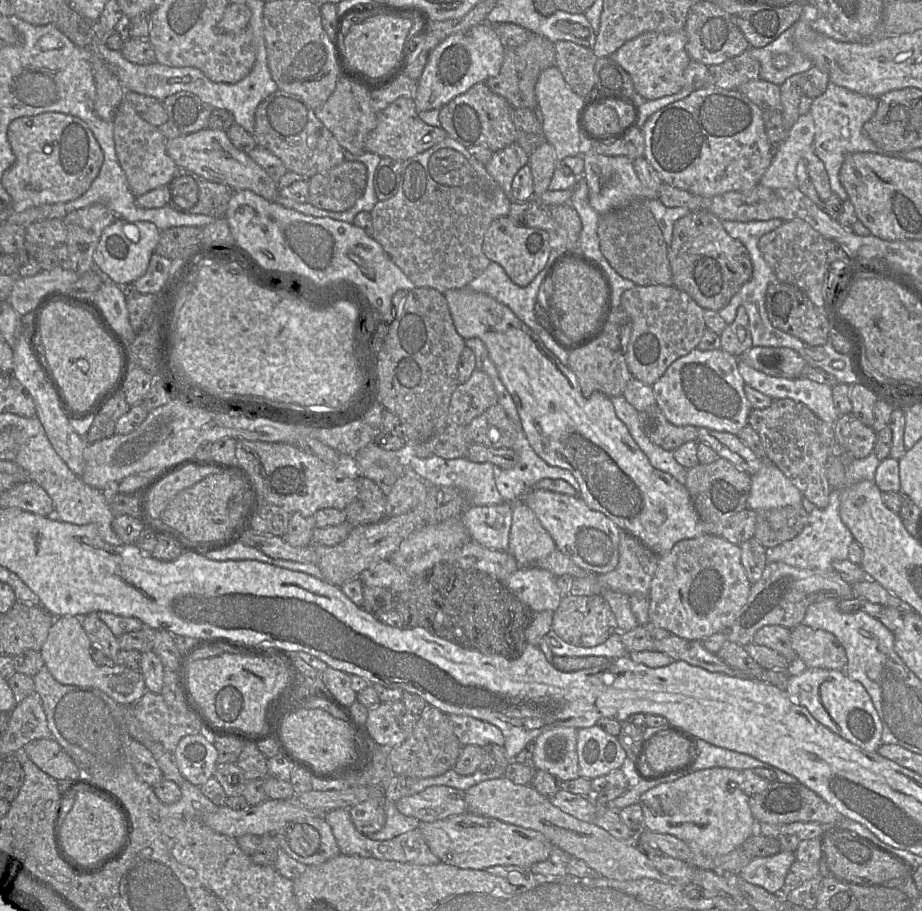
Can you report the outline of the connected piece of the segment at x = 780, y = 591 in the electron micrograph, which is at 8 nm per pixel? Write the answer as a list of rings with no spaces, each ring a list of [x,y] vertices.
[[[784,562],[767,563],[761,578],[751,585],[747,602],[732,625],[706,637],[702,644],[708,651],[717,653],[727,641],[745,646],[752,642],[755,633],[766,625],[781,625],[791,629],[802,622],[812,603],[825,598],[854,598],[852,586],[833,569],[814,571]]]

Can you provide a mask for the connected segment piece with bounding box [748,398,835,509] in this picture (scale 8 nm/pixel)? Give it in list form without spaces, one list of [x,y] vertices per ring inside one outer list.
[[[790,398],[773,400],[773,403],[764,409],[752,409],[748,417],[748,425],[760,437],[766,453],[765,460],[776,465],[802,495],[818,509],[826,508],[831,493],[826,477],[826,462],[835,451],[834,425],[821,420],[805,404]]]

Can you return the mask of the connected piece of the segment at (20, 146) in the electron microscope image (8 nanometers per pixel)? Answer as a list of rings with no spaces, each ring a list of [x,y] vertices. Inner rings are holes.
[[[45,112],[13,120],[7,131],[15,156],[14,164],[2,175],[2,185],[11,197],[11,211],[52,206],[82,196],[98,176],[103,151],[87,124],[60,112]]]

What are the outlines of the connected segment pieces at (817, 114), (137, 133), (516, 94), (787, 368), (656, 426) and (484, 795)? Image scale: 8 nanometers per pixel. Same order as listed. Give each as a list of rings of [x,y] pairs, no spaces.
[[[831,82],[828,83],[825,92],[815,98],[810,106],[809,113],[815,124],[813,151],[824,163],[832,192],[842,201],[848,199],[848,194],[839,179],[845,156],[855,152],[886,154],[862,134],[863,125],[875,114],[877,107],[878,98],[853,92]]]
[[[125,98],[117,108],[113,122],[116,154],[134,196],[168,185],[177,173],[178,165],[167,154],[167,139],[159,129],[142,119]]]
[[[531,33],[527,41],[516,47],[506,47],[498,75],[485,83],[489,89],[507,100],[512,108],[536,109],[538,107],[535,85],[539,75],[548,67],[555,66],[555,44],[542,35]]]
[[[752,346],[739,355],[738,360],[767,375],[787,379],[802,377],[802,370],[808,365],[796,351],[786,347]]]
[[[657,404],[638,414],[640,425],[651,442],[664,450],[674,451],[686,442],[697,441],[695,426],[675,426],[670,423]]]
[[[505,776],[484,780],[465,791],[465,800],[467,812],[538,831],[554,846],[571,857],[584,861],[603,877],[619,881],[650,878],[670,884],[692,883],[696,868],[664,854],[649,857],[635,842],[616,839],[598,825],[579,820],[562,811],[532,785],[515,784]]]

